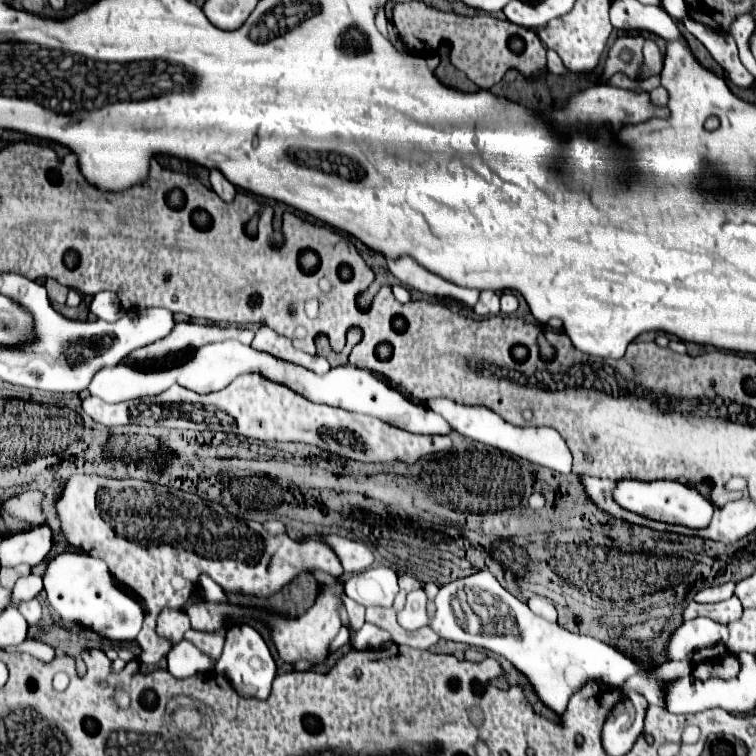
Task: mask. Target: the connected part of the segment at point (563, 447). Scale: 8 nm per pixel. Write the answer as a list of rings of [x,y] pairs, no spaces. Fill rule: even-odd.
[[[429,399],[427,405],[435,413],[443,415],[447,419],[447,423],[463,437],[469,437],[483,445],[497,447],[505,453],[527,459],[535,465],[543,465],[553,471],[559,471],[559,473],[571,473],[571,451],[569,451],[567,443],[563,441],[563,437],[551,427],[515,427],[511,423],[505,423],[497,413],[493,413],[487,407],[467,407],[467,405],[459,405],[455,401],[451,401],[451,399]]]

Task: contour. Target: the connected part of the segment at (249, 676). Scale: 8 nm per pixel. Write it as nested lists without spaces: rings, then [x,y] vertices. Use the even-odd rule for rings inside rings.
[[[237,625],[227,633],[227,641],[223,647],[223,655],[217,661],[215,673],[221,673],[229,679],[233,689],[241,697],[257,697],[257,699],[267,699],[271,693],[271,683],[275,679],[275,661],[269,653],[267,643],[263,637],[251,627],[251,625]],[[219,669],[219,671],[217,671]]]

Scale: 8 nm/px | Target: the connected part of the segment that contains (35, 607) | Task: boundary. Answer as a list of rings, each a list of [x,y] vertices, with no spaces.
[[[31,599],[31,601],[27,601],[27,603],[21,603],[21,605],[19,605],[19,611],[23,613],[23,617],[27,619],[27,623],[29,623],[31,627],[39,625],[41,619],[43,619],[43,609],[41,609],[41,605],[39,605],[37,599]]]

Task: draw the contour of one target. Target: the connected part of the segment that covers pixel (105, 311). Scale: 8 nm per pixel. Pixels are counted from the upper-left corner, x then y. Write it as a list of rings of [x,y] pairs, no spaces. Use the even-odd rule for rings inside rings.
[[[101,291],[91,301],[91,313],[103,321],[117,321],[125,311],[117,301],[117,295],[111,291]]]

